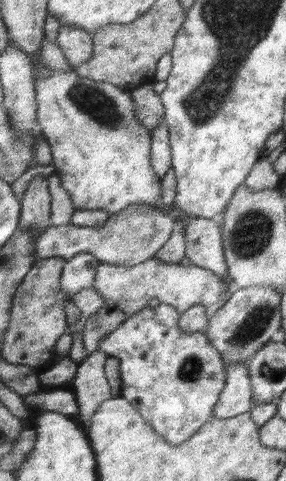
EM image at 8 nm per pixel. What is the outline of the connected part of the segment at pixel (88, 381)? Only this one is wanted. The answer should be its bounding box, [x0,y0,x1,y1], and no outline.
[71,350,112,427]

